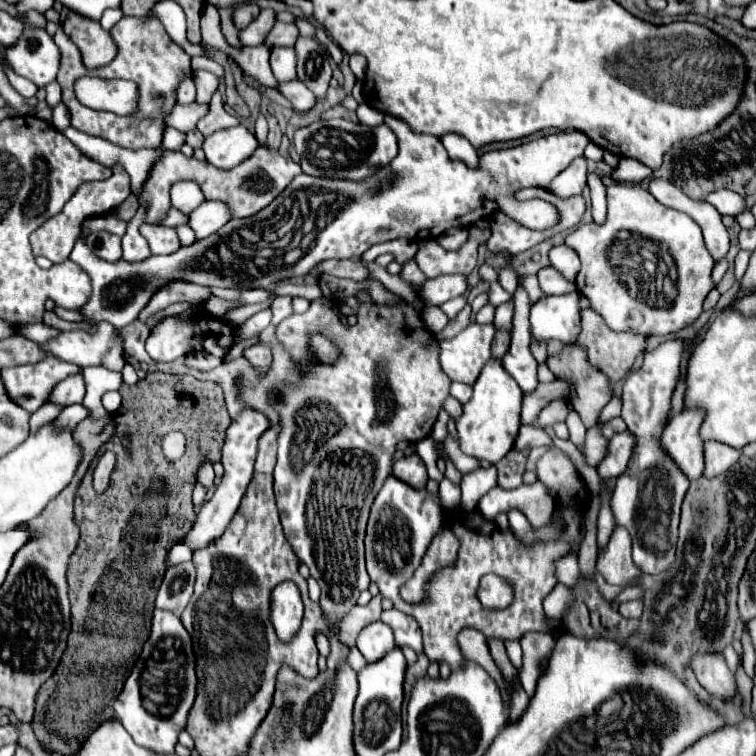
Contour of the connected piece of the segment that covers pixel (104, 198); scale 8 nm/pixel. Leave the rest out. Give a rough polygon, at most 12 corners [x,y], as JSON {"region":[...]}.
{"region":[[129,174],[83,183],[31,234],[35,256],[63,262],[81,222],[129,196]]}

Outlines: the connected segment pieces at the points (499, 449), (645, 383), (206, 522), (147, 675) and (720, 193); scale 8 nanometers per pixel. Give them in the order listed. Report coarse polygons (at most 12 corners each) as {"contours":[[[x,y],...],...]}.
{"contours":[[[489,360],[455,420],[459,448],[497,464],[519,430],[521,388]],[[683,340],[647,352],[623,384],[637,436],[611,512],[633,560],[659,574],[675,560],[689,480],[659,446]],[[245,410],[227,430],[223,480],[183,540],[191,550],[225,532],[269,428]],[[155,608],[113,704],[139,746],[173,754],[195,698],[189,634]],[[717,190],[707,202],[721,214],[747,210],[745,198],[733,190]]]}

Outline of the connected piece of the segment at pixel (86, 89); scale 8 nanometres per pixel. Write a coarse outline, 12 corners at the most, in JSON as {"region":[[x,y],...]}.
{"region":[[79,78],[85,106],[115,114],[137,110],[132,81]]}

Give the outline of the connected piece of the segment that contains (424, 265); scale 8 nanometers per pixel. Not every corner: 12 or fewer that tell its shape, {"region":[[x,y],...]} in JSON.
{"region":[[469,228],[461,250],[447,252],[435,240],[419,244],[417,266],[427,278],[469,274],[477,246],[489,230]]}

